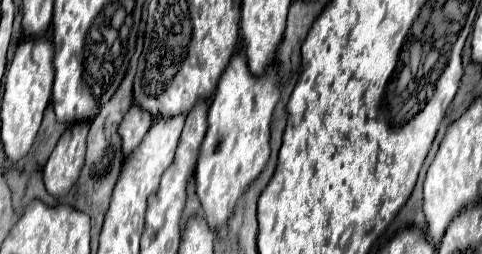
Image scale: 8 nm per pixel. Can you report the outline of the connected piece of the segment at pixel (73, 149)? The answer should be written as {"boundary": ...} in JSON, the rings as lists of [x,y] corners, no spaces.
{"boundary":[[[88,122],[72,124],[60,136],[54,152],[50,154],[42,170],[42,176],[44,186],[52,196],[64,196],[78,180],[78,174],[84,164],[86,134],[88,134]]]}

